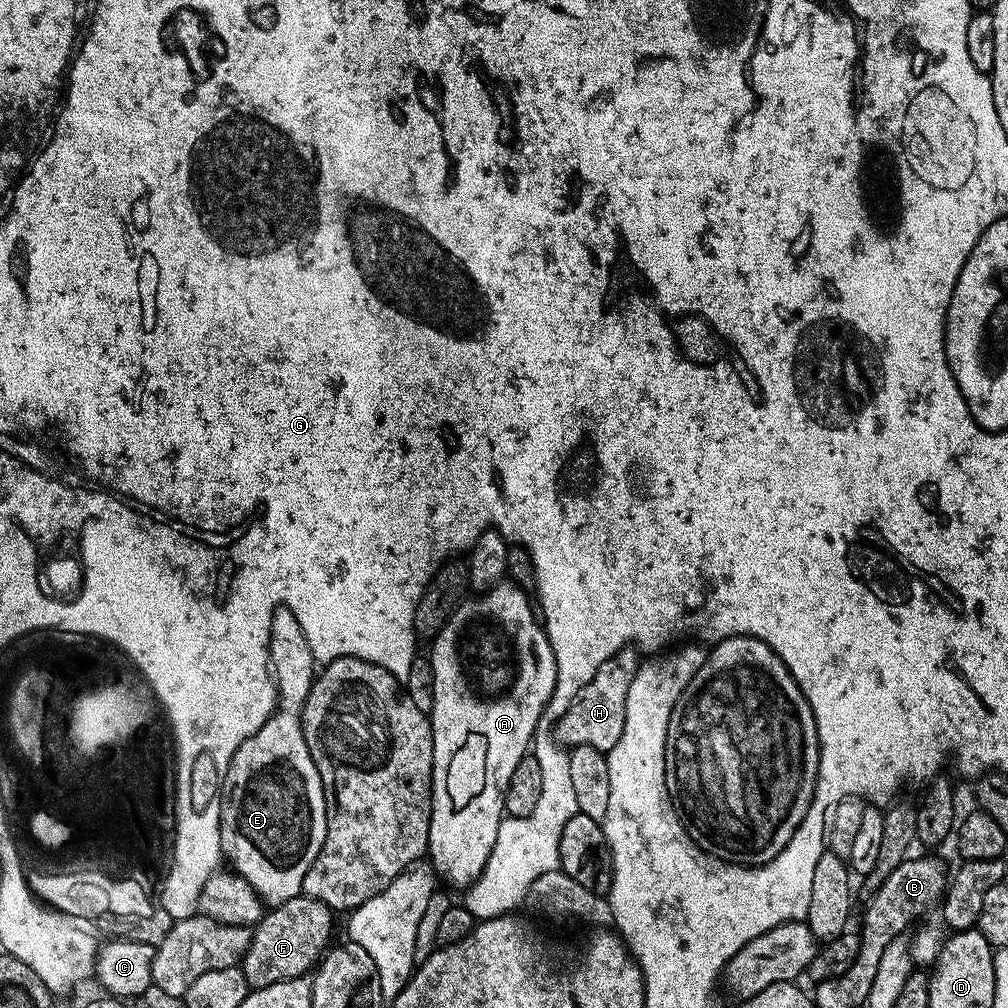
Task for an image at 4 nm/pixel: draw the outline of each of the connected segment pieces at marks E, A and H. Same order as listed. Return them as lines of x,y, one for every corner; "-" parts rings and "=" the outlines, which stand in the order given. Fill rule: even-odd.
281,606
274,610
268,651
279,696
278,707
258,731
250,734
246,742
234,750
234,758
230,758
228,773
224,776
222,799
219,801
220,851
227,863
229,860
233,864
229,865
236,875
250,882
265,905
275,906
301,895
302,878
306,878
306,870
310,870
314,858
318,858
318,850
322,850
322,842
326,838
326,798
318,766
314,766
314,758
310,758
310,746
306,746
300,721
304,700
310,694
314,679
314,661
306,634
302,634
302,626
289,608
=
501,582
476,594
473,600
461,600
430,644
434,670
434,706
430,713
432,813
426,856
437,877
460,890
479,879
494,850
500,821
506,816
504,791
510,774
523,756
529,755
536,725
558,679
548,634
538,623
533,601
531,604
524,592
512,582
=
625,646
598,666
594,678
590,678
587,686
572,700
566,714
556,720
554,733
561,746
574,749
589,744
605,754
618,746
618,738
622,738
622,722
626,722
626,690
630,690
630,682
634,682
636,669
642,663
636,652
635,647

